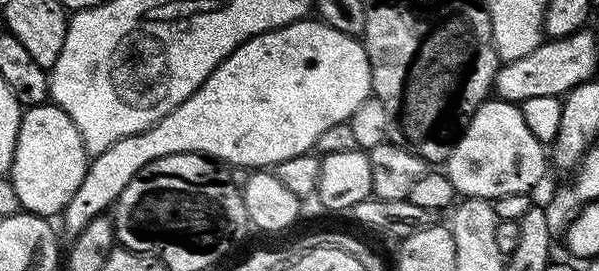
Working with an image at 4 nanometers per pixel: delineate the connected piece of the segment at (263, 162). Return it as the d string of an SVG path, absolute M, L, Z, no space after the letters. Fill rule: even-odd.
M300 19L280 29L271 29L268 33L262 33L245 43L241 43L241 47L234 49L207 76L205 83L201 83L201 87L197 87L197 91L193 91L193 95L189 95L189 99L185 99L185 103L181 103L176 109L169 111L169 115L165 115L160 121L153 123L153 127L149 127L137 135L129 135L125 139L117 139L117 143L113 143L105 151L94 154L90 158L85 179L81 179L81 187L77 187L77 195L73 195L73 199L69 199L69 203L63 208L61 214L63 225L68 229L68 234L74 235L84 229L94 217L104 216L114 206L115 201L121 195L121 191L125 191L125 187L129 187L131 180L149 163L153 163L157 159L165 159L165 155L173 155L174 153L201 153L204 157L210 157L219 163L228 161L231 165L274 167L277 163L281 163L281 159L293 159L293 155L312 152L316 148L318 139L325 131L328 131L329 127L348 121L353 115L353 111L357 111L357 107L361 107L361 103L365 103L365 99L369 96L372 96L371 68L369 67L367 52L360 38L345 35L341 31L334 29L332 25L327 25L318 19Z

